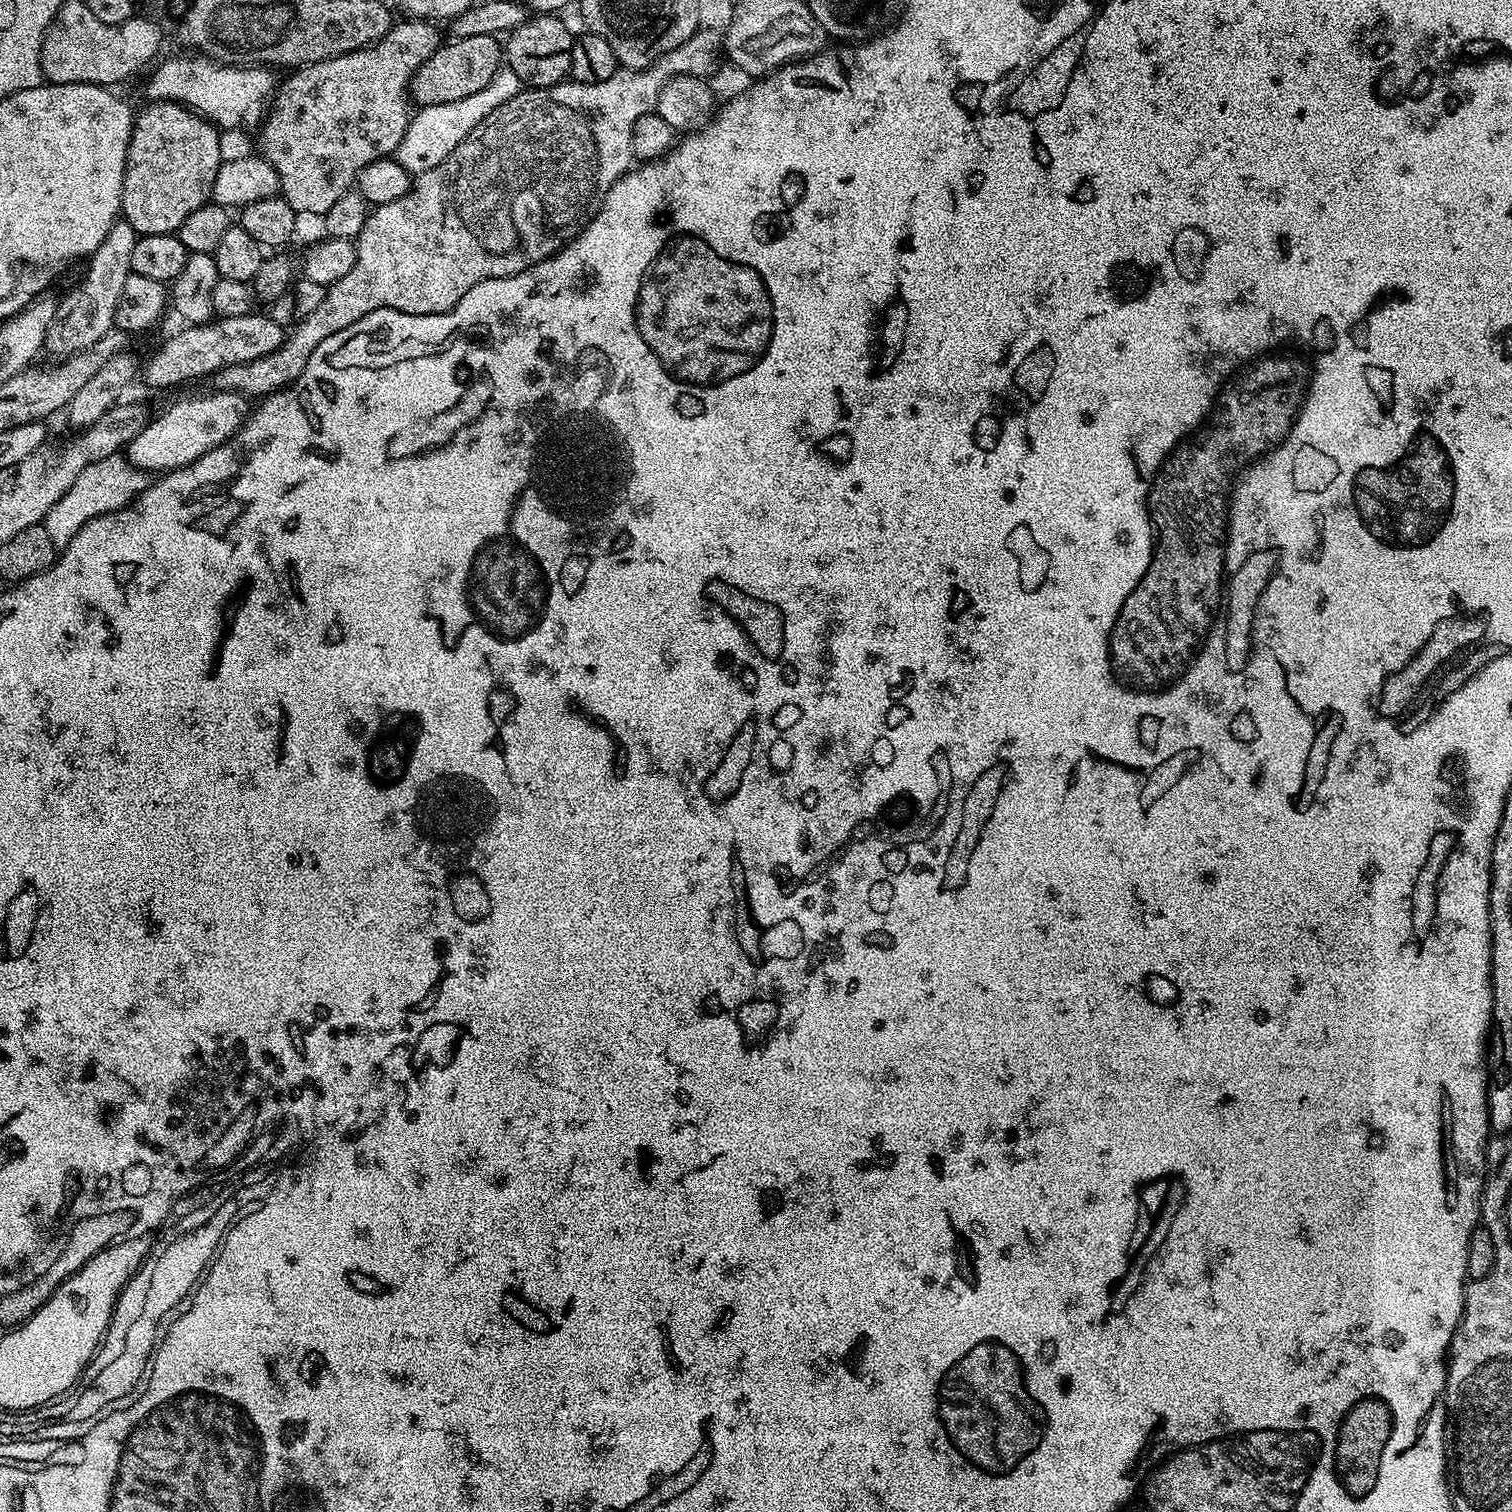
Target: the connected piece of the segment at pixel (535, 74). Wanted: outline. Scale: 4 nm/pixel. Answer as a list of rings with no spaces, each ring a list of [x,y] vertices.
[[[536,14],[507,33],[508,44],[506,40],[502,52],[507,67],[516,71],[521,85],[549,88],[561,83],[571,73],[574,35],[560,19],[556,14]]]

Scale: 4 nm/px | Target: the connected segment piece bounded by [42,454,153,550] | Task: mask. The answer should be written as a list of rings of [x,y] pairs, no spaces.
[[[124,454],[90,462],[90,466],[86,466],[86,470],[82,470],[82,474],[74,478],[74,486],[70,486],[70,490],[66,490],[66,494],[62,494],[62,498],[58,498],[58,502],[54,502],[54,506],[50,506],[44,516],[42,523],[46,534],[50,534],[50,542],[54,542],[58,550],[67,548],[74,534],[78,534],[78,530],[82,530],[86,522],[136,503],[152,482],[153,477],[128,461]]]

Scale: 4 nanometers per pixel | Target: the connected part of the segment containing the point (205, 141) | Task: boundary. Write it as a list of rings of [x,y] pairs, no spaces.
[[[157,99],[156,104],[135,113],[132,122],[132,137],[128,143],[128,164],[124,167],[124,185],[120,199],[123,219],[140,236],[150,234],[179,233],[182,222],[198,206],[209,203],[214,178],[222,163],[220,136],[215,124],[205,120],[191,108],[177,104],[175,100]]]

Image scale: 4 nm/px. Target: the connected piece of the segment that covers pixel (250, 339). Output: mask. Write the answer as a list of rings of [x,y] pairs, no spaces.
[[[249,314],[238,318],[226,318],[221,316],[213,318],[207,324],[190,324],[181,327],[181,332],[176,332],[152,357],[148,360],[148,365],[143,365],[142,380],[152,388],[176,388],[179,384],[188,384],[191,380],[200,380],[203,376],[213,377],[221,372],[226,366],[238,366],[239,364],[249,364],[274,350],[278,350],[284,345],[286,339],[286,329],[278,322],[272,320],[271,315],[256,316]]]

